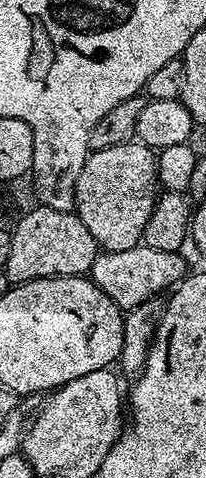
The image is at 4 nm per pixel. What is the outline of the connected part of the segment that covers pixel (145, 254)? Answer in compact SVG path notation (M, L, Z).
M145 245L125 248L121 252L103 250L93 260L89 271L91 281L117 304L124 312L131 311L141 304L159 296L159 293L170 291L172 287L183 281L189 273L187 262L182 253L157 252L157 248Z

